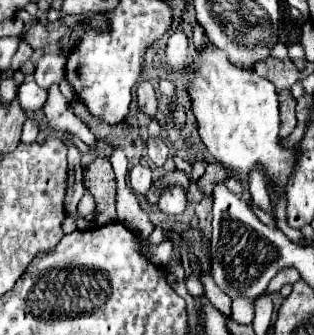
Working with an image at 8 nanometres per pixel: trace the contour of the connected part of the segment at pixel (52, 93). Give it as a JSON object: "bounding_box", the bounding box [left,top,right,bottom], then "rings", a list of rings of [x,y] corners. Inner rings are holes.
{"bounding_box":[44,86,98,146],"rings":[[[52,86],[48,90],[48,102],[44,104],[44,114],[46,114],[48,128],[52,132],[56,132],[56,134],[70,132],[70,134],[78,136],[88,146],[96,146],[98,144],[98,140],[94,138],[90,128],[74,114],[70,102],[60,94],[58,86]]]}

